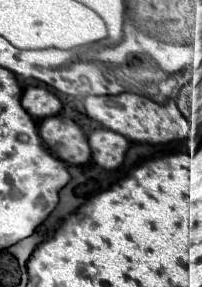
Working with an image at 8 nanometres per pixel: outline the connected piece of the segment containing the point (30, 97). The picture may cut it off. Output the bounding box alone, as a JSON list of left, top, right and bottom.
[22,87,62,119]

